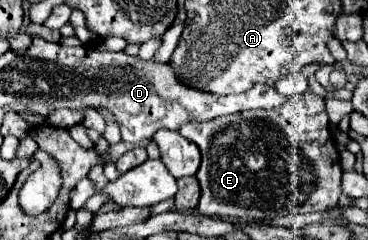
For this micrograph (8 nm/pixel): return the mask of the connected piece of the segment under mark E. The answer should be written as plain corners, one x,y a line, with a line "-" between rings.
306,91
286,101
280,109
272,111
244,111
234,115
222,115
210,121
188,121
178,129
186,139
194,141
202,153
202,165
196,173
202,197
198,211
202,215
242,221
262,221
282,215
298,215
324,211
338,205
340,189
340,151
336,139
332,139
328,127
328,115
324,111
324,99

